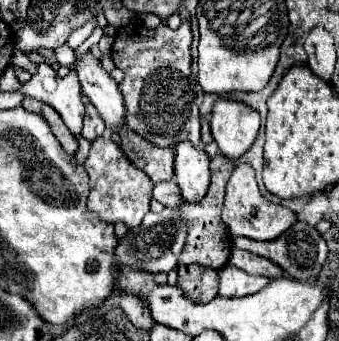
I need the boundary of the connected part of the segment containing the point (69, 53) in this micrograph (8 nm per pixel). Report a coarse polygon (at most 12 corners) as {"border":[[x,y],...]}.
{"border":[[68,45],[54,51],[56,63],[72,67],[74,51]]}

